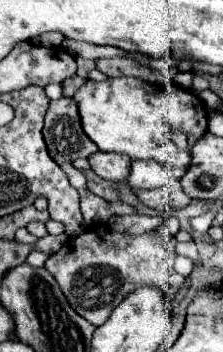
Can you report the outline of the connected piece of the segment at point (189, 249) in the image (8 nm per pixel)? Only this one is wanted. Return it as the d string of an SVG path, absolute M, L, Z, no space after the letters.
M192 240L186 242L186 244L178 242L178 244L174 246L174 252L176 252L176 254L182 254L182 256L188 256L188 258L192 258L194 262L198 262L198 248L196 248L196 244L194 244Z

